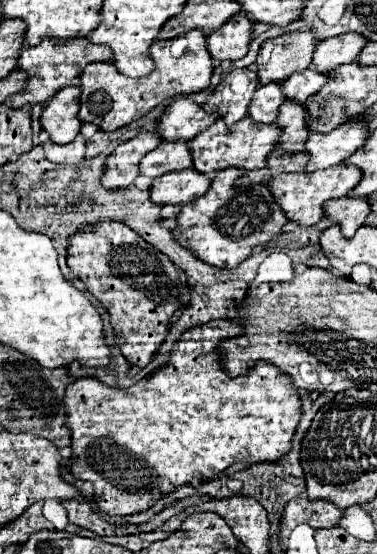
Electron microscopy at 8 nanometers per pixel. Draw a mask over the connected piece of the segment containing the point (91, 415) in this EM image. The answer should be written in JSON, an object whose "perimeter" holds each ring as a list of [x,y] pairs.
{"perimeter":[[[217,320],[217,322],[207,322],[203,326],[193,326],[189,330],[185,330],[181,336],[181,340],[175,342],[173,350],[171,350],[171,356],[169,356],[169,362],[165,366],[161,366],[159,370],[155,370],[153,374],[145,376],[143,380],[139,380],[135,386],[129,386],[129,388],[111,388],[107,384],[103,384],[101,380],[97,378],[91,378],[91,376],[85,376],[85,378],[79,378],[75,382],[71,382],[65,390],[65,408],[67,408],[67,416],[65,416],[65,426],[69,428],[71,432],[71,458],[69,458],[69,470],[75,478],[79,480],[89,480],[95,488],[95,502],[97,502],[97,508],[101,514],[107,514],[107,516],[125,516],[125,514],[135,514],[135,512],[141,512],[141,510],[147,510],[149,506],[153,506],[163,494],[171,492],[173,488],[181,486],[181,484],[191,484],[191,482],[201,482],[201,480],[215,480],[219,478],[223,472],[225,476],[231,476],[233,472],[241,470],[241,468],[247,468],[251,464],[257,464],[257,462],[273,462],[273,460],[279,460],[283,454],[287,454],[287,448],[291,448],[291,436],[297,428],[297,422],[301,418],[301,400],[299,400],[299,392],[295,390],[295,386],[289,382],[287,374],[283,374],[279,368],[267,364],[267,362],[257,362],[253,368],[249,368],[249,372],[245,376],[239,376],[239,378],[229,378],[219,360],[217,360],[217,354],[215,354],[215,348],[217,348],[217,342],[223,340],[223,338],[231,338],[231,336],[237,336],[237,334],[243,334],[243,328],[233,322],[233,320]]]}

